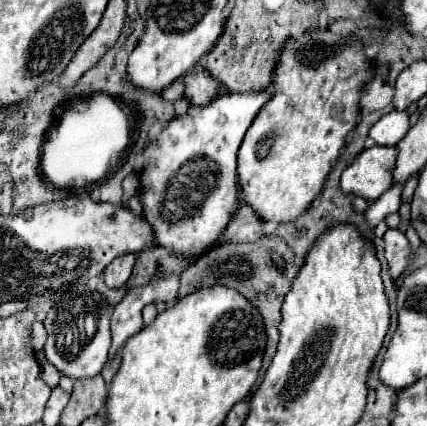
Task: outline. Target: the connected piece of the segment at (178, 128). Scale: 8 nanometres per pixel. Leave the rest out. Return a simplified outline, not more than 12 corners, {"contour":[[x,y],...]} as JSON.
{"contour":[[274,88],[190,106],[144,150],[160,246],[198,258],[238,210],[236,154]]}

